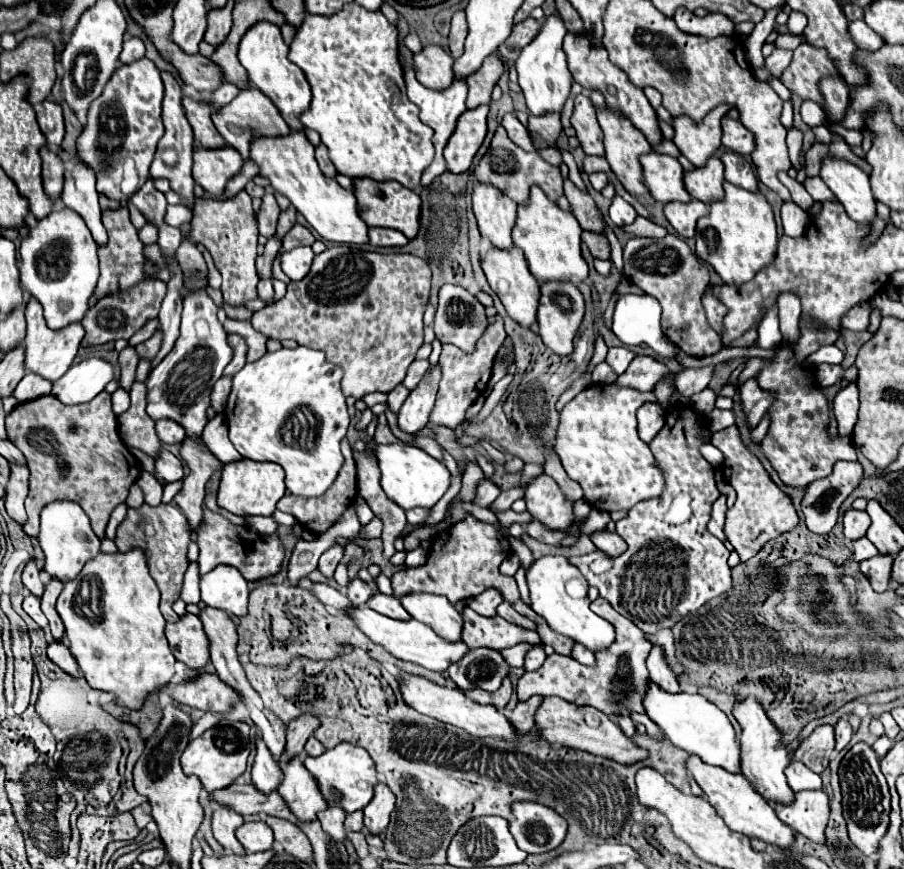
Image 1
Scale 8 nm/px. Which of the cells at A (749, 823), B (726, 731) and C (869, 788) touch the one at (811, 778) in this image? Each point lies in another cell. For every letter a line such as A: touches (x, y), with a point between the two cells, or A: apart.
A: apart
B: apart
C: apart

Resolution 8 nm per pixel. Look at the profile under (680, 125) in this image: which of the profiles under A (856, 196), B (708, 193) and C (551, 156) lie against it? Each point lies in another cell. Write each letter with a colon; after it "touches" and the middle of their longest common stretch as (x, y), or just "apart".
A: apart
B: touches (706, 162)
C: apart

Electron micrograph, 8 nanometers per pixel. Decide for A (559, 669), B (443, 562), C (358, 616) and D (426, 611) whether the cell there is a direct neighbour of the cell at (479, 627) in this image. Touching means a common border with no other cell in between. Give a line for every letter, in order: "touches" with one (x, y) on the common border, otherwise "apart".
A: apart
B: touches (539, 636)
C: touches (465, 643)
D: touches (462, 625)

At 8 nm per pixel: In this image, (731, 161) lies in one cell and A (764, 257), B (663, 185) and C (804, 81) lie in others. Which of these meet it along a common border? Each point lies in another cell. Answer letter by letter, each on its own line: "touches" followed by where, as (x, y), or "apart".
A: touches (742, 187)
B: apart
C: apart

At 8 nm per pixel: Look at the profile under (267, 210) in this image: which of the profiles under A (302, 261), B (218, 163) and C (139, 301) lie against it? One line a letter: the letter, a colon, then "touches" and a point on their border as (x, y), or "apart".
A: apart
B: apart
C: apart

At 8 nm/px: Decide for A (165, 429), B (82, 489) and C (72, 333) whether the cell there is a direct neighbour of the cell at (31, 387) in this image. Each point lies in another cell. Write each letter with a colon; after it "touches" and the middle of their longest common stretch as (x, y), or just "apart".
A: apart
B: touches (35, 397)
C: touches (39, 375)

